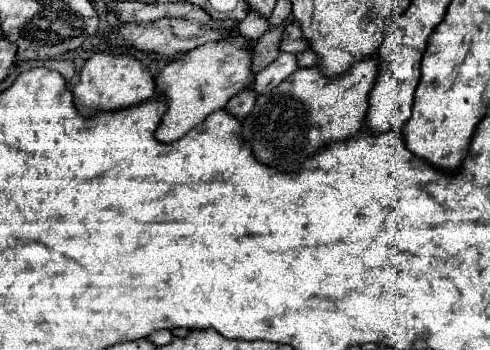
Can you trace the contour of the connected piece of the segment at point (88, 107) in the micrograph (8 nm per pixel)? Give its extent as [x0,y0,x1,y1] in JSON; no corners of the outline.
[73,51,157,115]

